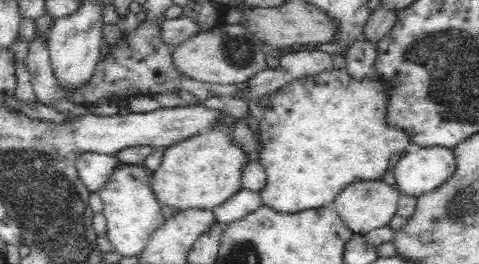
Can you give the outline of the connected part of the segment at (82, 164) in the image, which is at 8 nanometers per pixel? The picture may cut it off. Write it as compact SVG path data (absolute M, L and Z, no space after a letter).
M83 152L75 158L78 176L90 192L99 191L119 162L114 155Z

